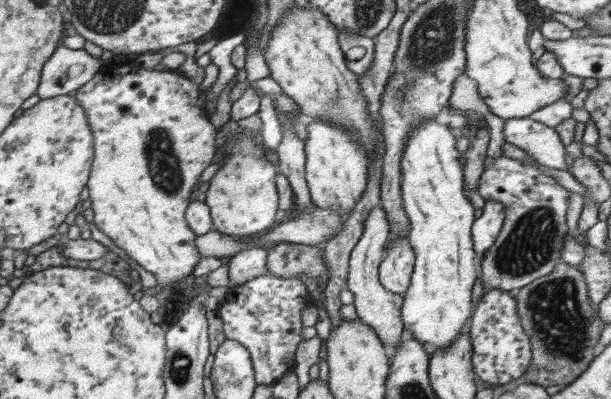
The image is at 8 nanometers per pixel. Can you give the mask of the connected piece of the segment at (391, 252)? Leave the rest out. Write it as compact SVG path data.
M399 235L393 241L387 241L385 255L379 267L380 283L392 293L401 293L402 296L408 291L411 284L415 253L410 247L407 235Z

